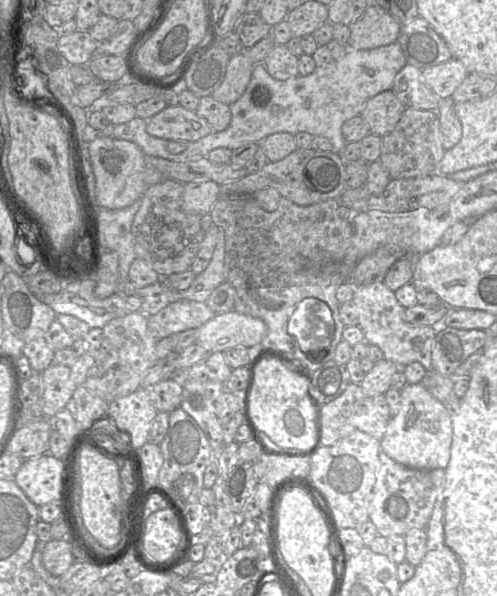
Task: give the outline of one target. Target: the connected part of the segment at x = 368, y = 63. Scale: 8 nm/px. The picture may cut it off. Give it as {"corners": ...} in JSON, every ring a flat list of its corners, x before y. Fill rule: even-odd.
{"corners":[[391,43,386,46,366,50,348,49,339,60,316,67,306,76,294,76,287,80,271,77,263,63,254,64,251,79,242,96,230,105,231,120,222,131,191,142,179,154,171,154,166,149,167,140,151,136,146,131,147,120,134,117,132,120,117,124,111,137,128,140,138,145,146,156,155,156,175,162,186,162,206,158,216,148,234,150,245,144,260,143,265,137,278,132,293,135,307,132,313,136,323,136,330,140,334,152,340,152,347,141,341,127,343,123,360,115,366,102,373,96,392,89,397,73,407,64,401,46]]}

